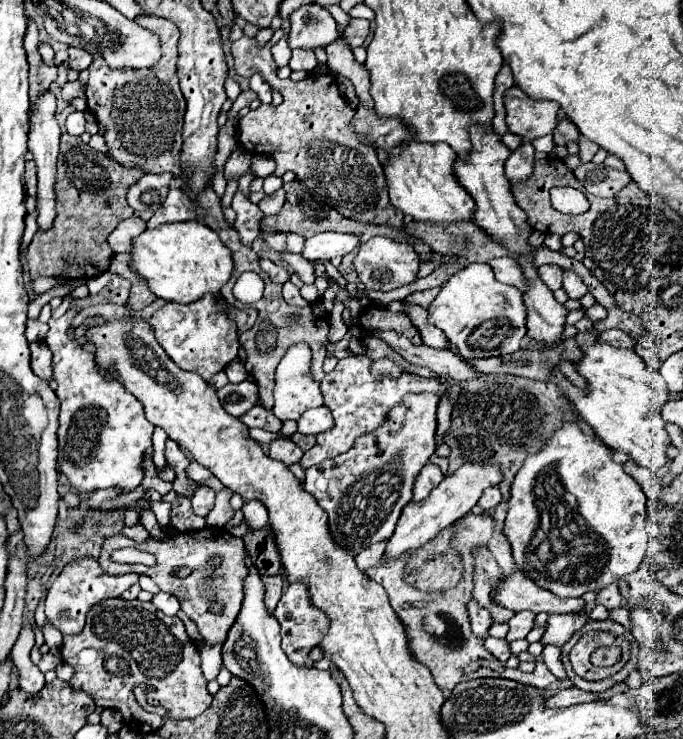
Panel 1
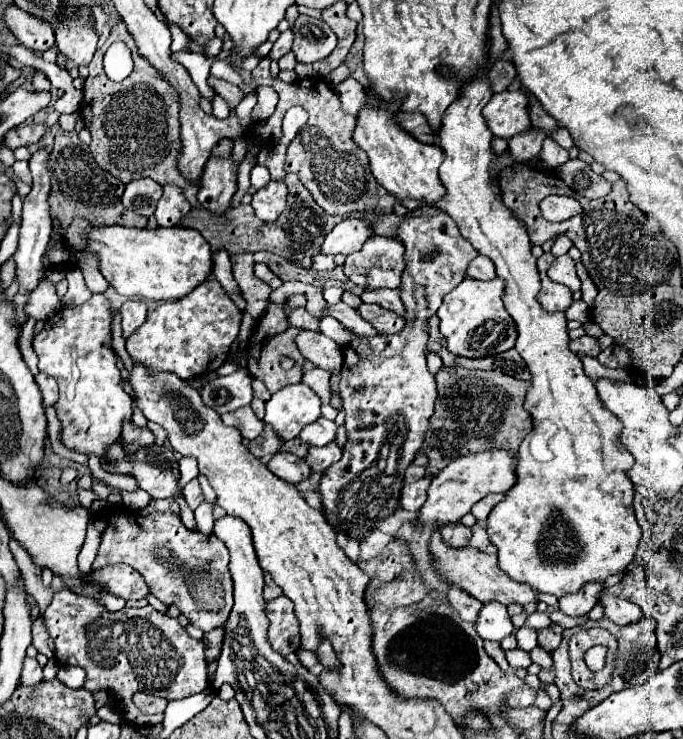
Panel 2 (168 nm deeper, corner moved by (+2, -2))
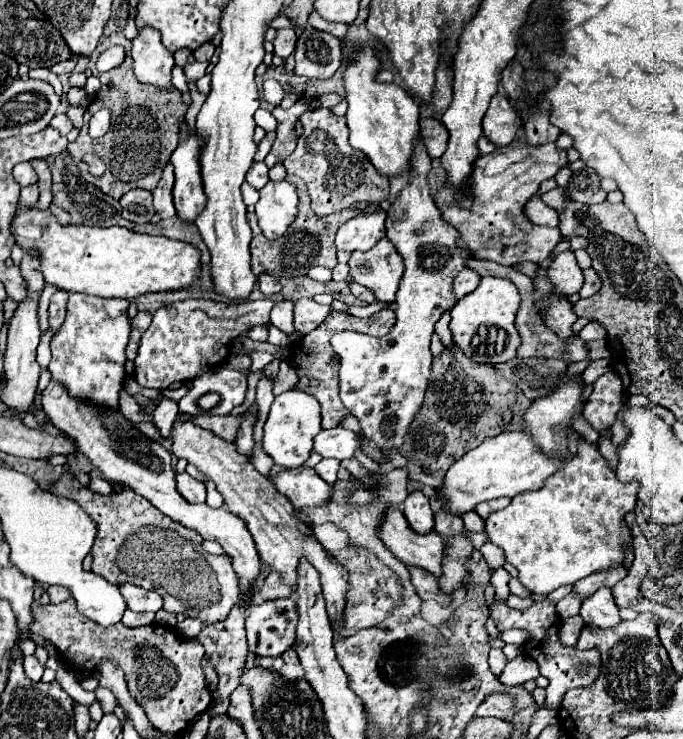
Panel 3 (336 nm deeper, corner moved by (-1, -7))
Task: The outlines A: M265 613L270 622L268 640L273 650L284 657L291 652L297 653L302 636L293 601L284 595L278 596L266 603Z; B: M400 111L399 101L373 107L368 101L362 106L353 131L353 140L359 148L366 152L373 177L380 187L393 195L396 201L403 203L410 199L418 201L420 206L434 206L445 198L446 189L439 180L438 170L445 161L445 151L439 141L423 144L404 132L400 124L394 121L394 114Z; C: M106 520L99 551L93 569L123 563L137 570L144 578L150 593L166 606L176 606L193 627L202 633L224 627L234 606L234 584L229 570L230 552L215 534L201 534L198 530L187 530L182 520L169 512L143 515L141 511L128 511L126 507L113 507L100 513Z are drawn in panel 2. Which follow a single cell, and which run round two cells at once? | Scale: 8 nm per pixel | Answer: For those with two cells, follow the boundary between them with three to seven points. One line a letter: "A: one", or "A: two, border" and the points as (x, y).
A: one
B: one
C: one

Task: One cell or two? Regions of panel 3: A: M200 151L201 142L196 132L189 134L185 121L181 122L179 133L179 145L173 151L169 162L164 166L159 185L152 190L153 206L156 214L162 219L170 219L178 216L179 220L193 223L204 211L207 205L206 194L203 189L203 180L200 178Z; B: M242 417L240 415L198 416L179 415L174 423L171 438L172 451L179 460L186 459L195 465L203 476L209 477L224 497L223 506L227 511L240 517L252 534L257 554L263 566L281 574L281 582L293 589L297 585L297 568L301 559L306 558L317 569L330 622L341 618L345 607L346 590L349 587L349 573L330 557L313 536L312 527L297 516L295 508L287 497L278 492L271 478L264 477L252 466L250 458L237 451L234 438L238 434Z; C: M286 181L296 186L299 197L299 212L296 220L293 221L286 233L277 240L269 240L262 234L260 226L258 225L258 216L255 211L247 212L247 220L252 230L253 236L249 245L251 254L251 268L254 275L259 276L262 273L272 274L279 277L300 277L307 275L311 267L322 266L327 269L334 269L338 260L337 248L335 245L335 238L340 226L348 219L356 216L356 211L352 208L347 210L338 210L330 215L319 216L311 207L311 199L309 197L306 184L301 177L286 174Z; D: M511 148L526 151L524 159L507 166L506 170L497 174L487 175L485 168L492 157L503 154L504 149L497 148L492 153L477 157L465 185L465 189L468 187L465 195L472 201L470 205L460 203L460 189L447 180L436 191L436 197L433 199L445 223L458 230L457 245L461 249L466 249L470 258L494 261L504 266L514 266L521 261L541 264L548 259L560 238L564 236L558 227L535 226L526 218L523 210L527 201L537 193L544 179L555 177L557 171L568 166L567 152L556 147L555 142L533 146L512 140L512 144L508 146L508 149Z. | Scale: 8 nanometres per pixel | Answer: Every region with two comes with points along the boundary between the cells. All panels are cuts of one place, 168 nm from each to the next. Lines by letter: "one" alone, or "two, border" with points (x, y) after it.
A: two, border (169, 162), (173, 167), (171, 197), (177, 215)
B: two, border (177, 417), (188, 419), (224, 440), (232, 442)
C: one
D: one

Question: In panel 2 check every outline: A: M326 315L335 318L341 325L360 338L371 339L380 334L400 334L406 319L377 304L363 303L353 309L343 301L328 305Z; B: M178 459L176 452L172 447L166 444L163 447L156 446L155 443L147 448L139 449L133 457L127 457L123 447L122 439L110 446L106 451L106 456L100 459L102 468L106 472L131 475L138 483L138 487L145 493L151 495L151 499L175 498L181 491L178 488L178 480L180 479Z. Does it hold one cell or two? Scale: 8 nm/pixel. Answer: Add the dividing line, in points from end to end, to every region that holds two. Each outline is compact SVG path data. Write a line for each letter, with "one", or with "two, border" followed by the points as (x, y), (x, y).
A: two, border (358, 310), (357, 312), (380, 333)
B: one

